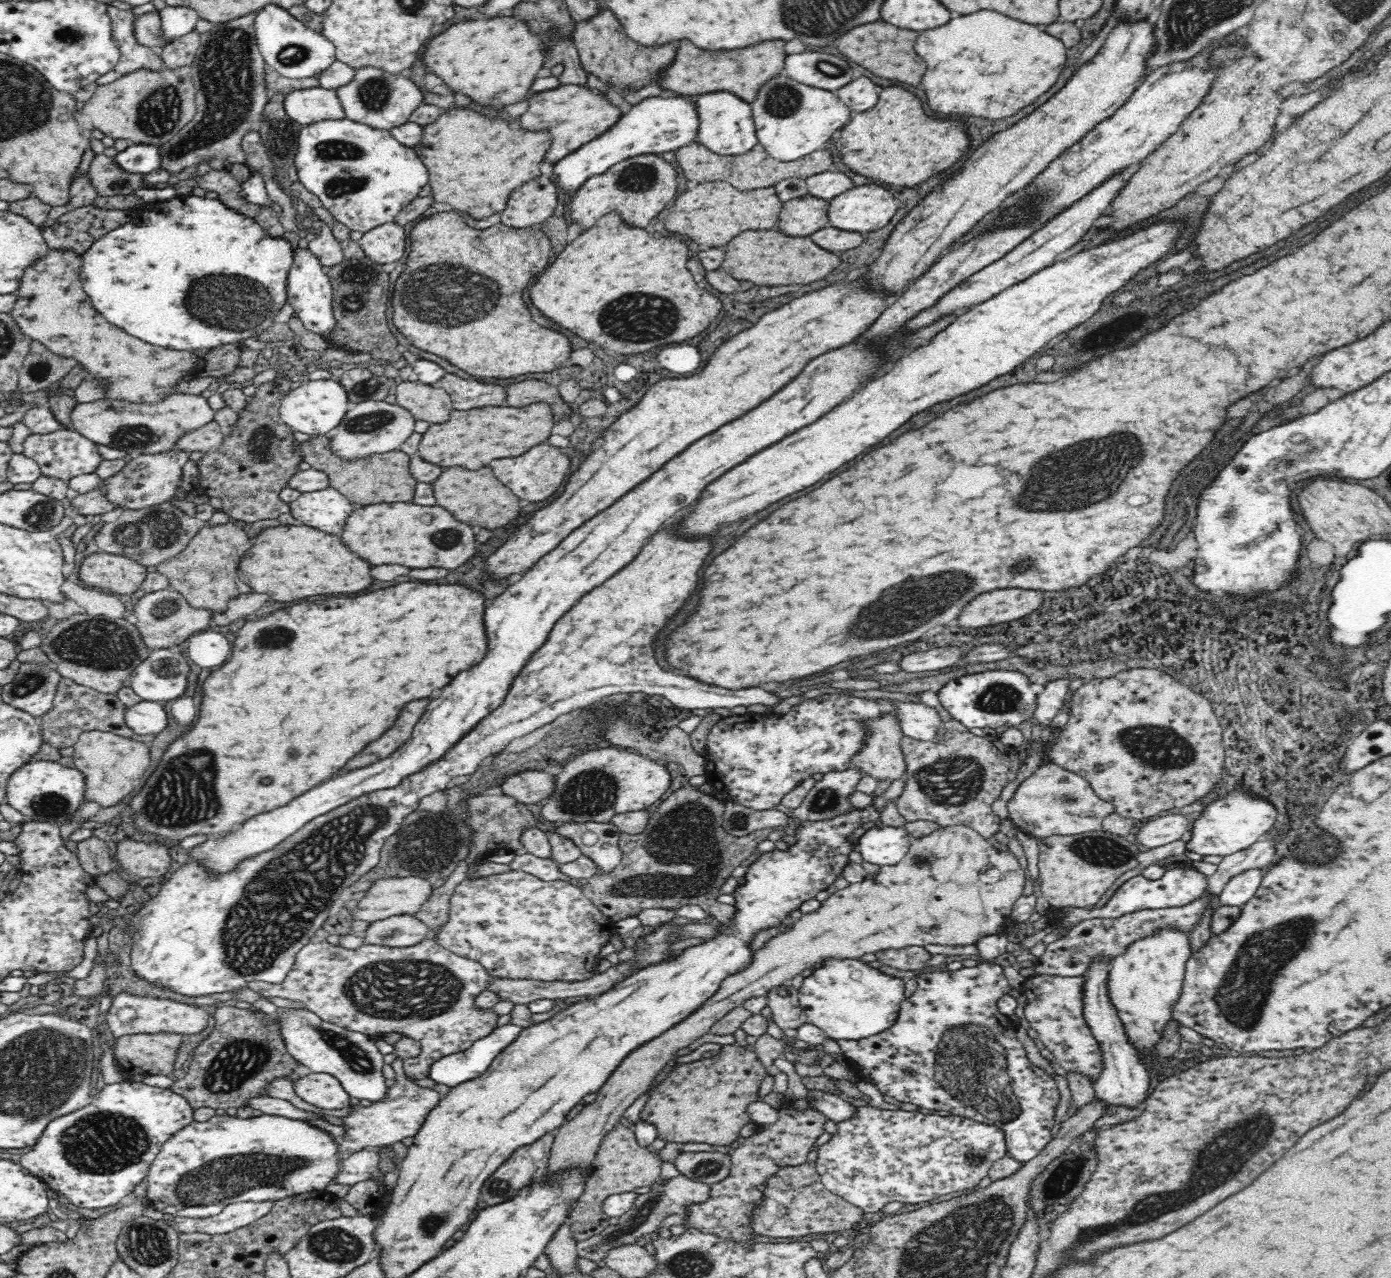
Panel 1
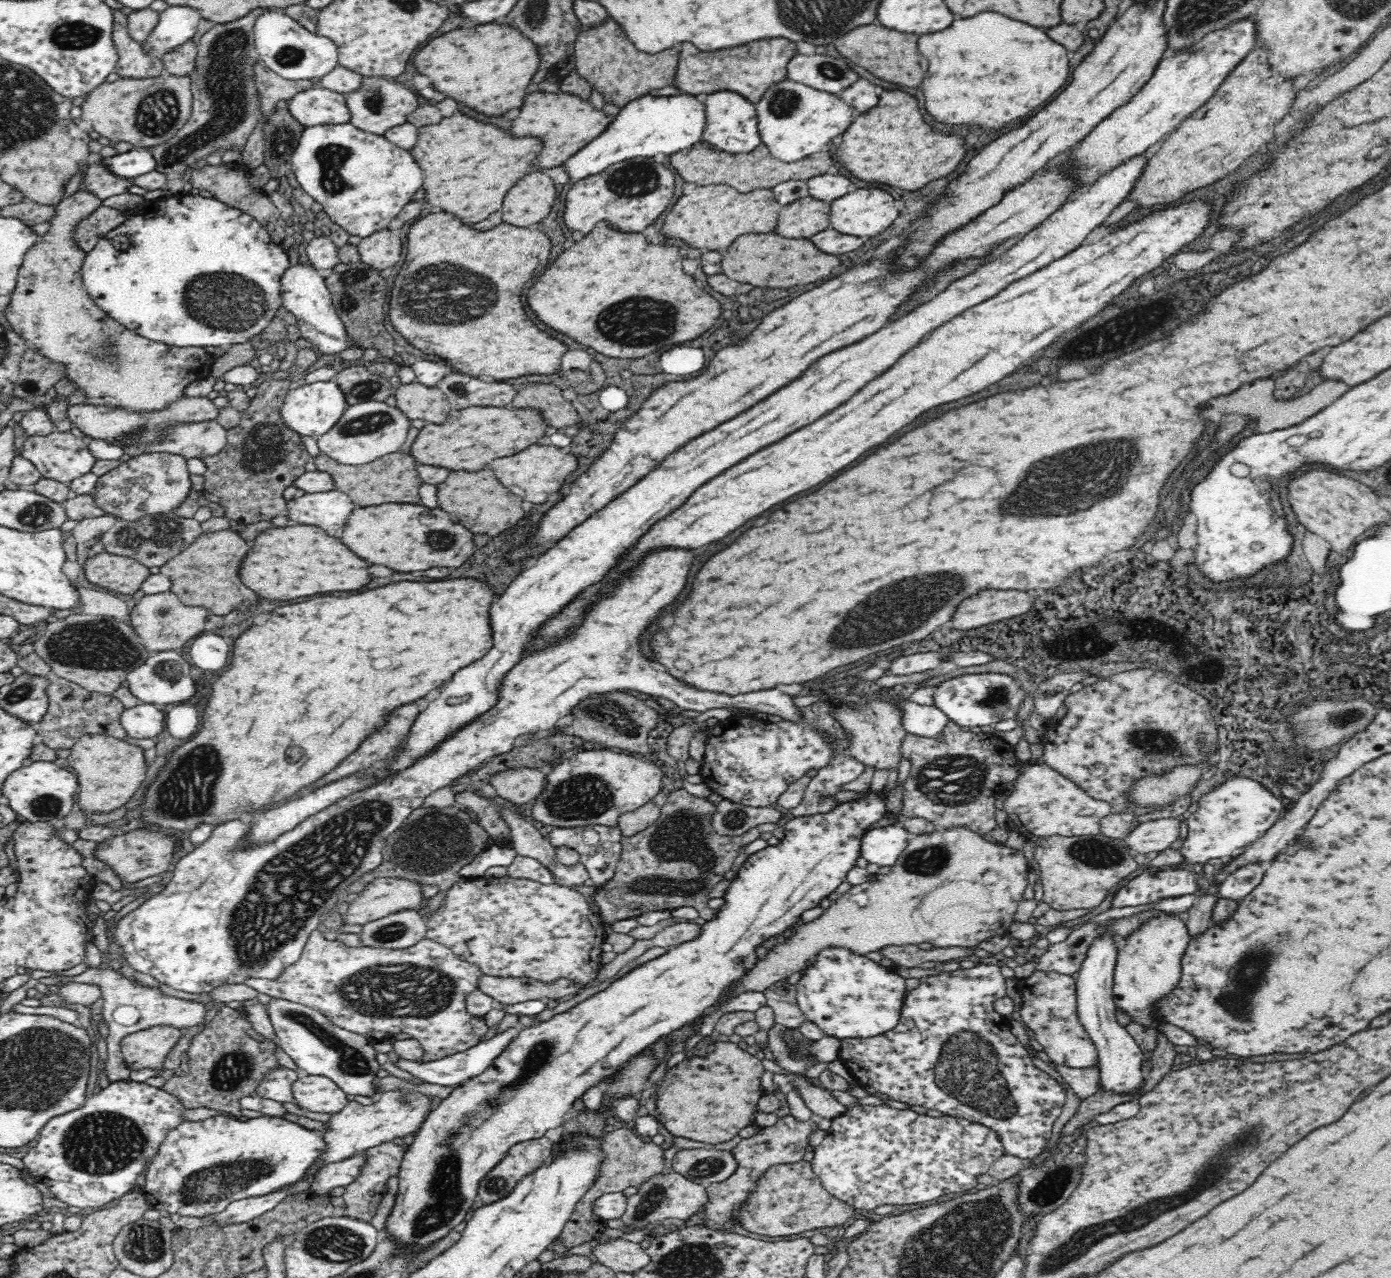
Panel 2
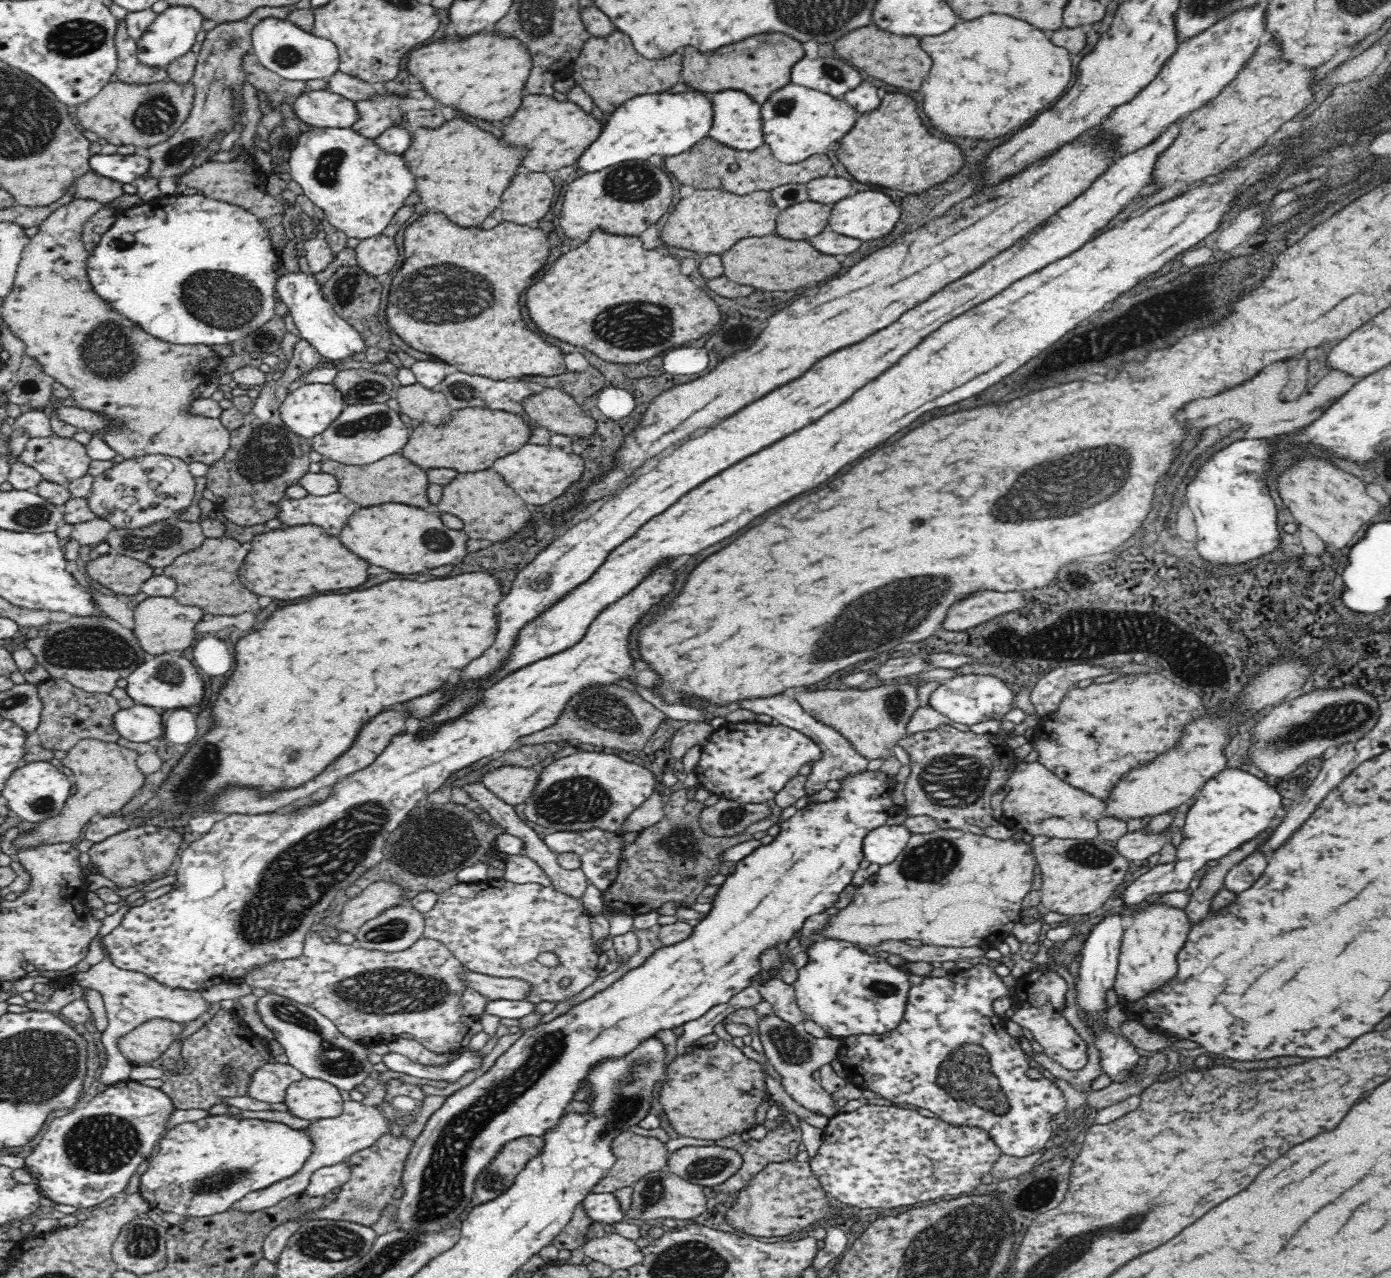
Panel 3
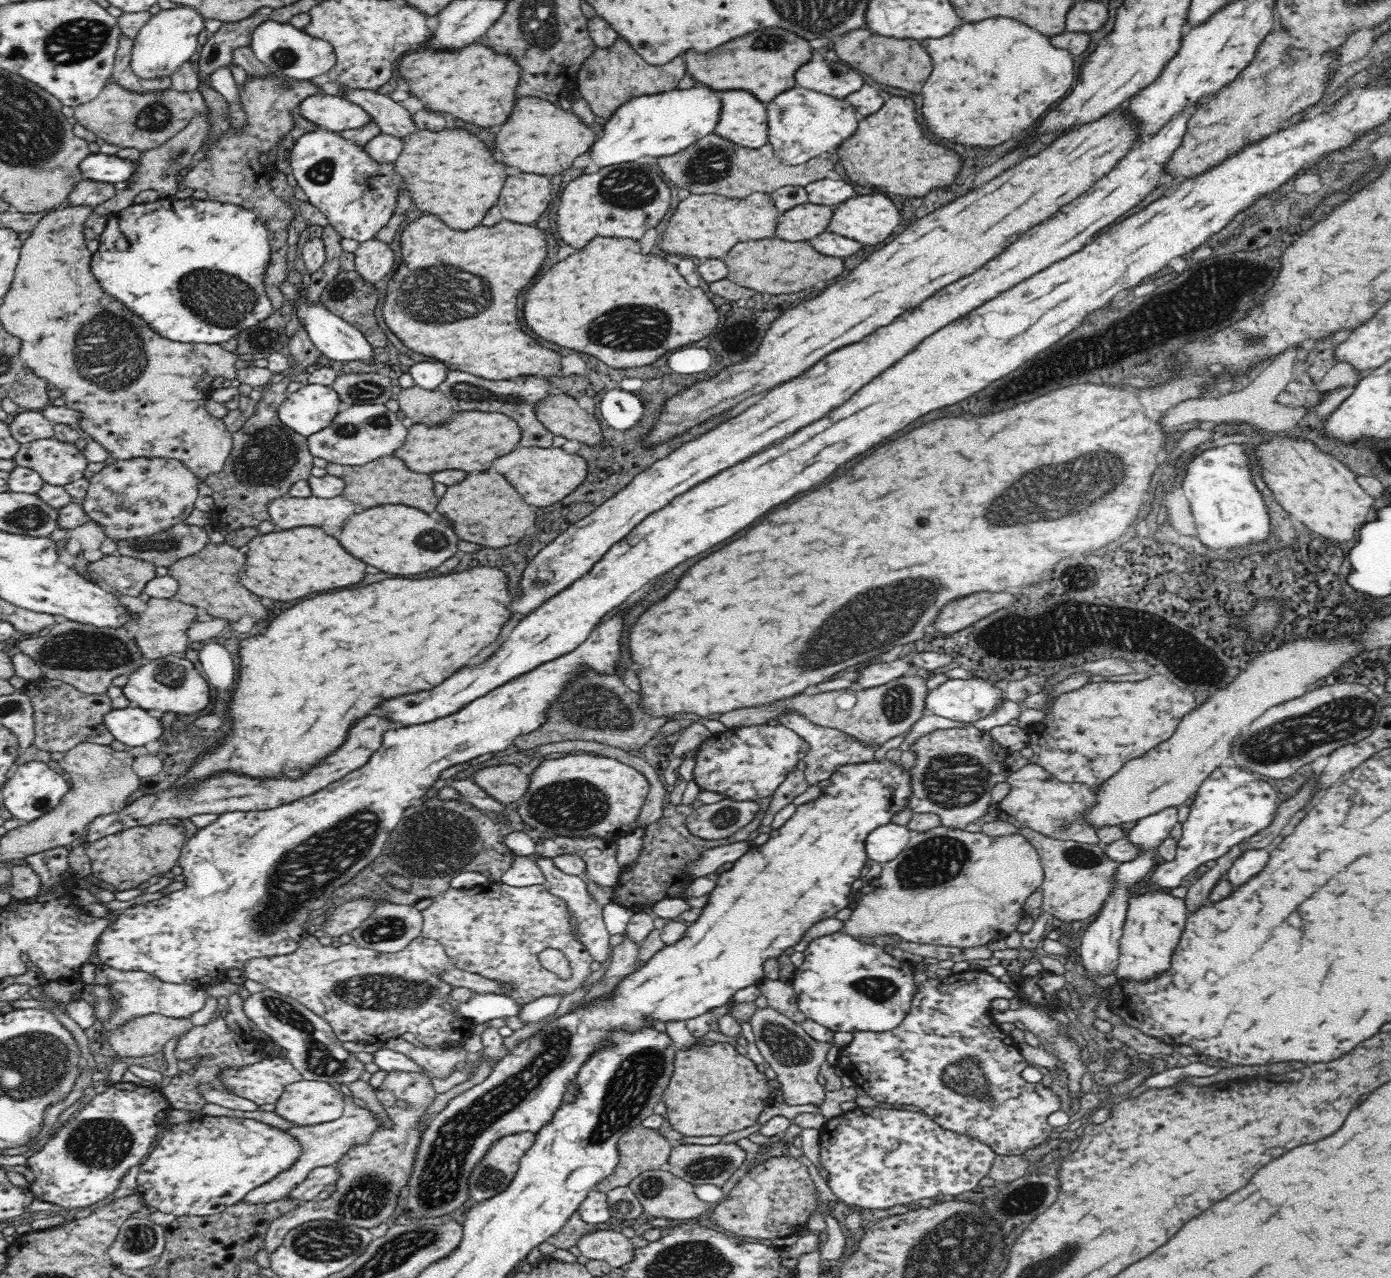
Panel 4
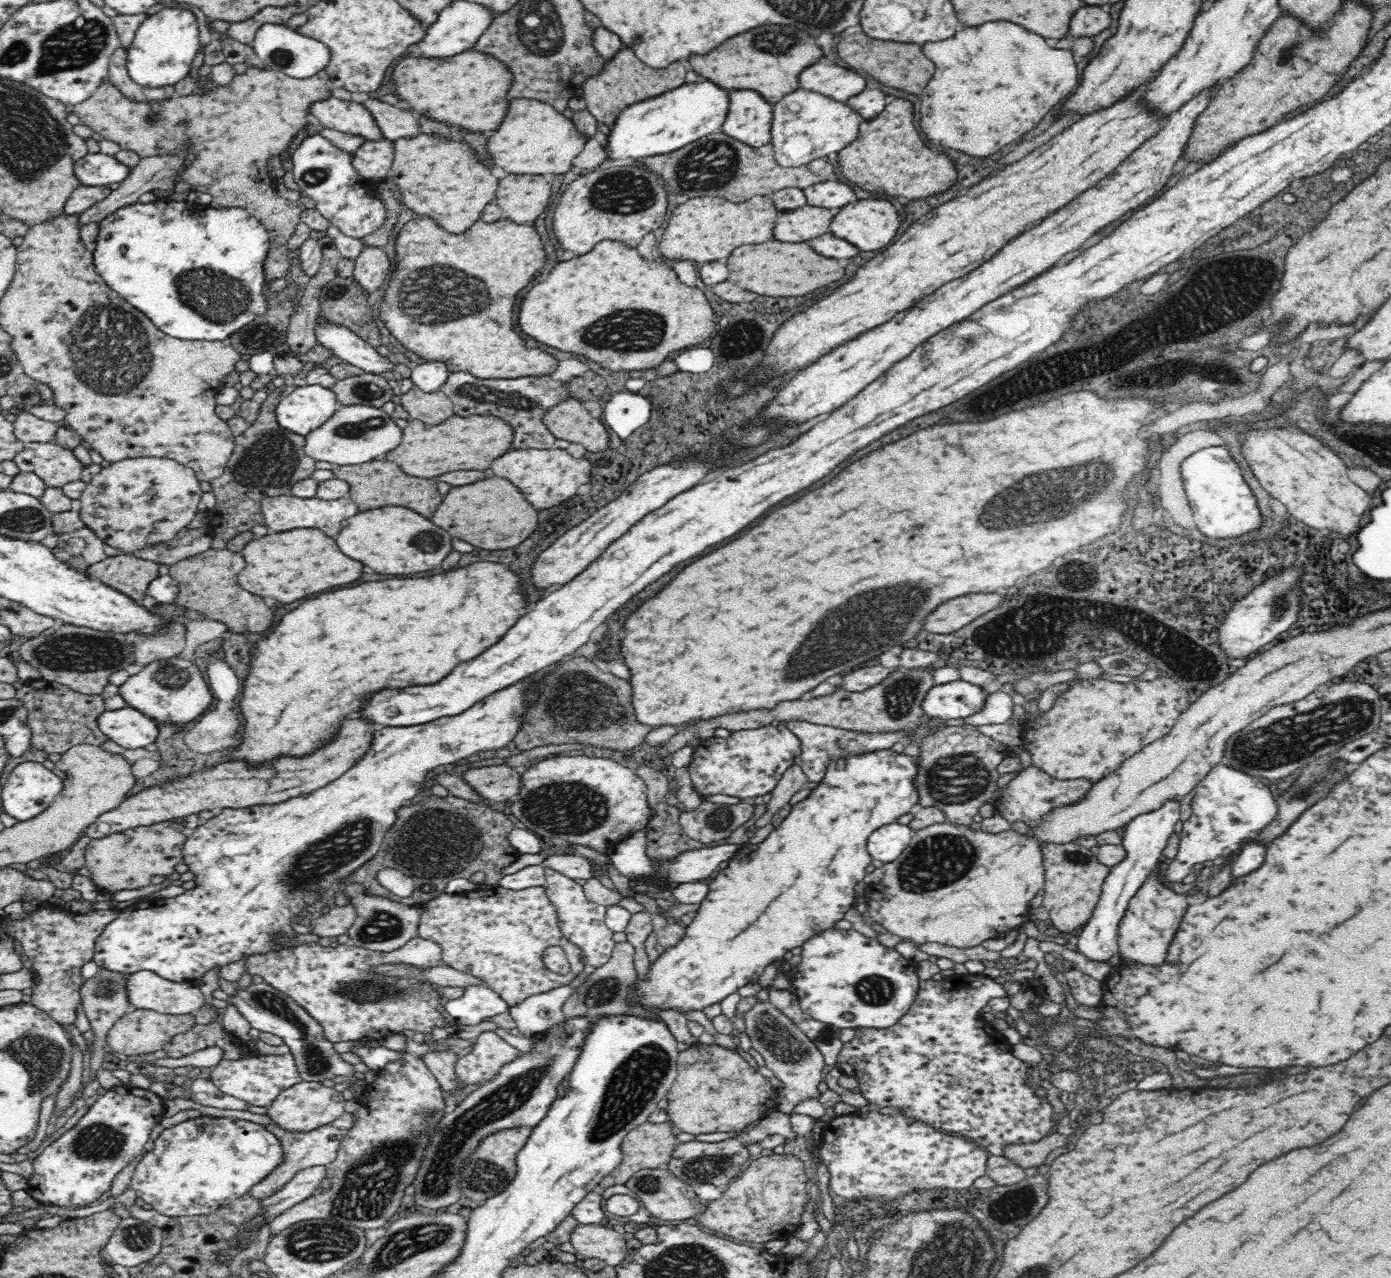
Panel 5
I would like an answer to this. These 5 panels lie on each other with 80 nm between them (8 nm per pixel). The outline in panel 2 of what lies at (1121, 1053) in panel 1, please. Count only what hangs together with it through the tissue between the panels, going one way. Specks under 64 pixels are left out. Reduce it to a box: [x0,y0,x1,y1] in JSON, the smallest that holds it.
[1075,926,1144,1092]

